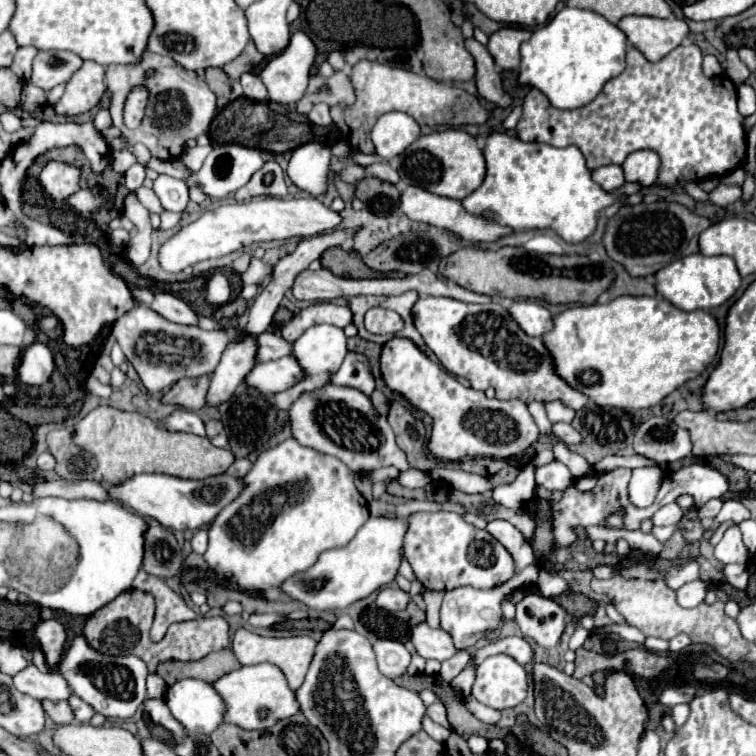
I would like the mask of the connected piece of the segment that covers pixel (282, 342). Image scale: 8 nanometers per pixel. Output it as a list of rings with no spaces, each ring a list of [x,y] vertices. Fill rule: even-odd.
[[[268,331],[260,335],[260,353],[256,355],[256,361],[280,359],[290,353],[292,353],[292,343],[288,343],[280,333]]]

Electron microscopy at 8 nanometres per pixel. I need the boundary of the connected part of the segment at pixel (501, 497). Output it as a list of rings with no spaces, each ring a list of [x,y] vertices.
[[[526,465],[512,485],[494,489],[494,501],[510,509],[518,509],[522,503],[530,501],[532,497],[534,497],[534,467],[532,465]]]

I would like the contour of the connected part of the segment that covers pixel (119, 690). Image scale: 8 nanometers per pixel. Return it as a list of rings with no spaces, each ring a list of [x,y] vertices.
[[[78,635],[70,647],[66,649],[62,661],[58,663],[56,669],[48,669],[44,661],[44,653],[36,647],[32,655],[32,663],[38,669],[44,669],[44,673],[54,671],[60,673],[74,695],[84,699],[88,705],[94,707],[96,713],[102,713],[108,719],[128,719],[134,717],[134,713],[142,707],[146,701],[146,677],[148,677],[148,667],[144,661],[138,657],[112,657],[112,655],[102,655],[96,653],[86,641],[84,635]]]

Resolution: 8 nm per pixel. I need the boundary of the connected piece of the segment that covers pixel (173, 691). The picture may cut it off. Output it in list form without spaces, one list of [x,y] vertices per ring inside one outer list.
[[[184,679],[166,691],[166,705],[188,733],[210,735],[226,713],[226,703],[218,691],[200,679]]]

